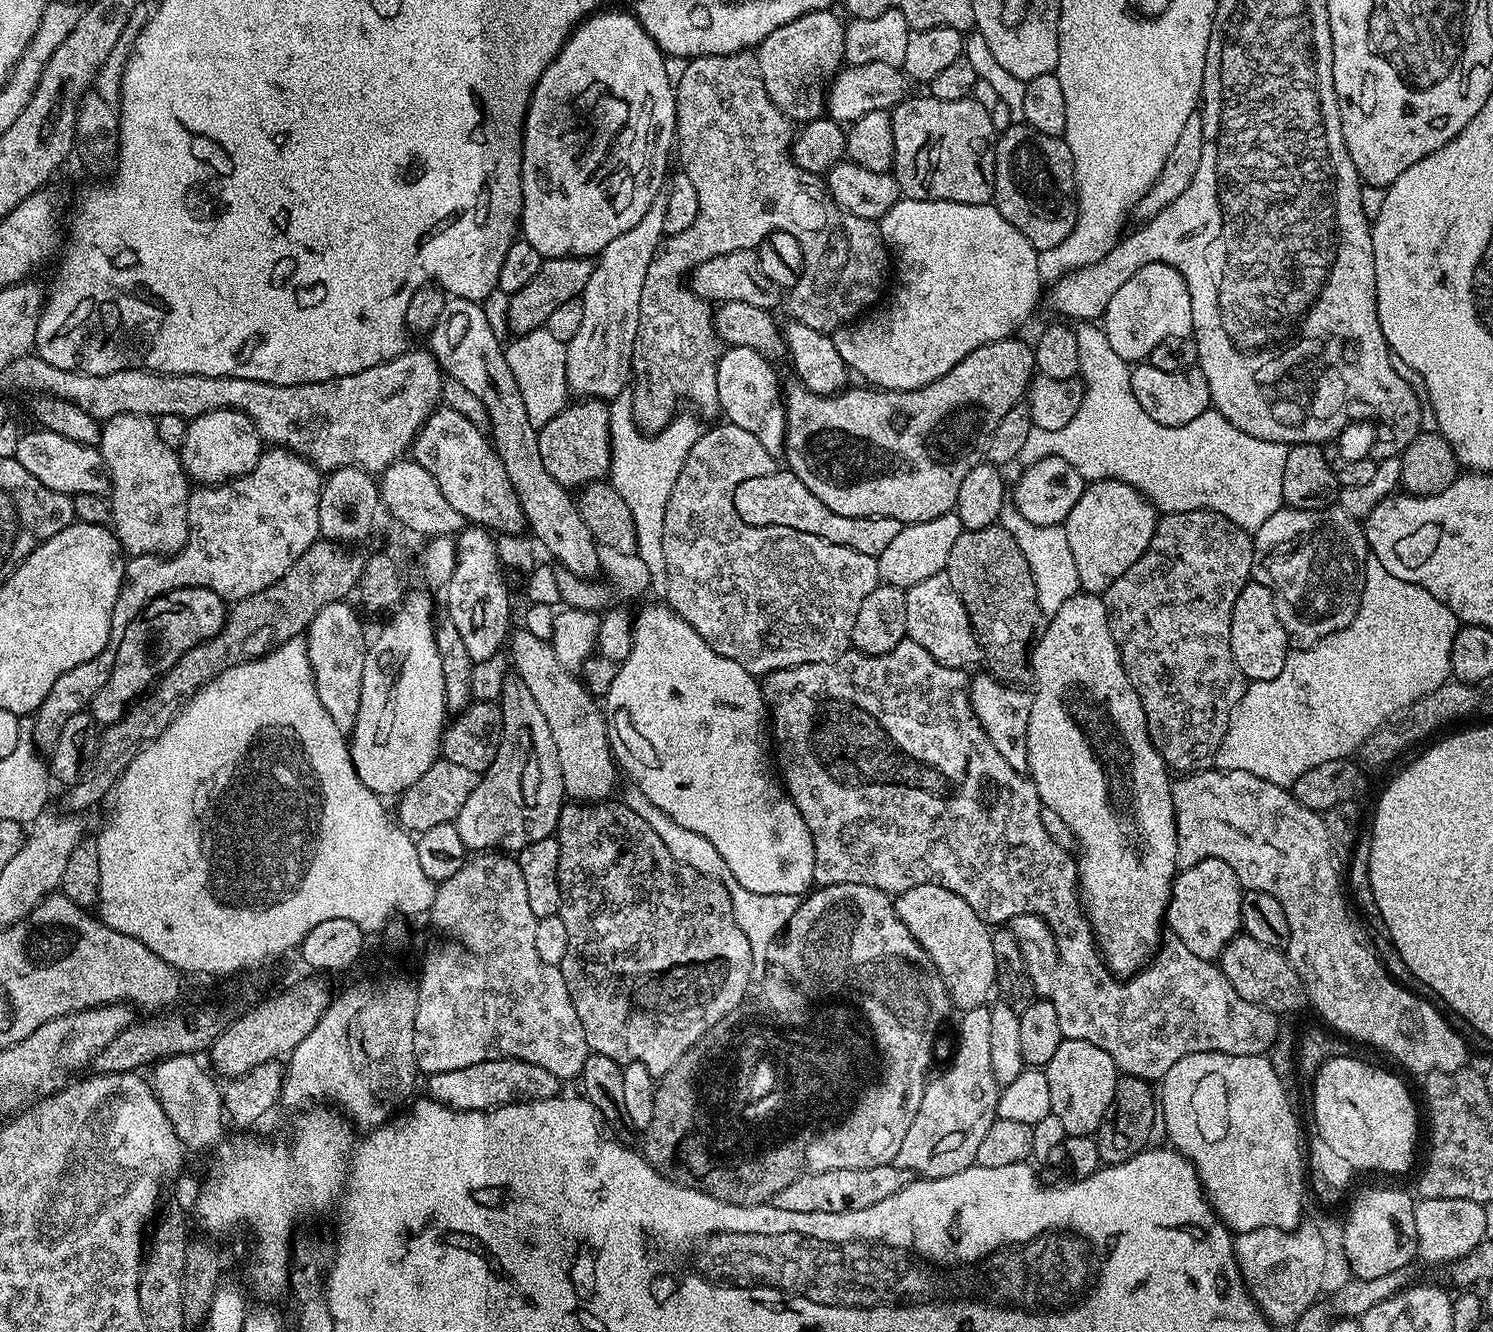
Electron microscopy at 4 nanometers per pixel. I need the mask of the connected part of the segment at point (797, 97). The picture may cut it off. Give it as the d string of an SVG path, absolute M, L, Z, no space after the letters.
M835 11L807 12L794 22L786 22L786 26L778 26L774 34L767 36L755 49L758 58L758 70L762 70L762 82L766 82L766 94L770 94L770 102L782 110L788 108L820 108L826 104L826 88L822 83L816 84L820 72L827 68L835 69L844 60L844 29L845 21L835 16Z

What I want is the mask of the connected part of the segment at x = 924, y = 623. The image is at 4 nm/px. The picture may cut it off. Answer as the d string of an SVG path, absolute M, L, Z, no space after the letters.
M947 571L934 574L934 578L926 578L918 582L918 586L906 589L906 630L907 639L918 642L926 654L947 668L964 670L969 667L967 664L979 665L983 661L984 651L966 614L966 606L962 606L962 598L958 598L958 593L954 591Z

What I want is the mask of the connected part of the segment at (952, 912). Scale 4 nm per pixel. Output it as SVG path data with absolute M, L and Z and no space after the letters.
M914 886L899 893L894 903L902 926L914 934L918 946L926 950L930 962L940 972L951 1007L960 1008L961 1013L985 1007L989 1003L988 995L992 987L998 984L994 942L989 925L984 923L981 916L974 914L974 910L970 910L970 905L958 898L958 894L942 886Z

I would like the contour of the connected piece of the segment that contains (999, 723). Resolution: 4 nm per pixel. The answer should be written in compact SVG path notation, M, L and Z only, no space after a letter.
M981 670L977 676L973 675L968 685L972 709L982 730L986 730L986 738L994 742L994 750L998 750L998 754L1002 754L1002 758L1006 758L1006 763L1014 766L1014 770L1027 773L1026 730L1030 726L1033 693L1023 692L1024 690L1020 686L1004 684L987 670Z

